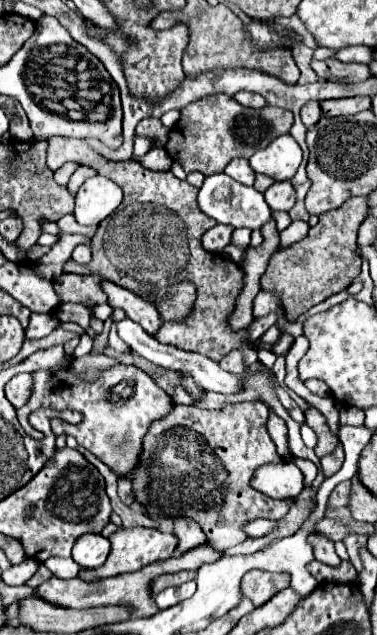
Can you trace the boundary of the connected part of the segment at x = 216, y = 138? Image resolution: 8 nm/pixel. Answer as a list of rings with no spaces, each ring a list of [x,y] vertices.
[[[213,94],[187,104],[181,110],[177,126],[173,126],[165,150],[173,160],[179,160],[185,172],[199,170],[201,174],[223,172],[233,158],[251,158],[253,152],[265,148],[273,138],[289,132],[293,112],[283,108],[265,106],[259,110],[245,108],[225,94]]]

